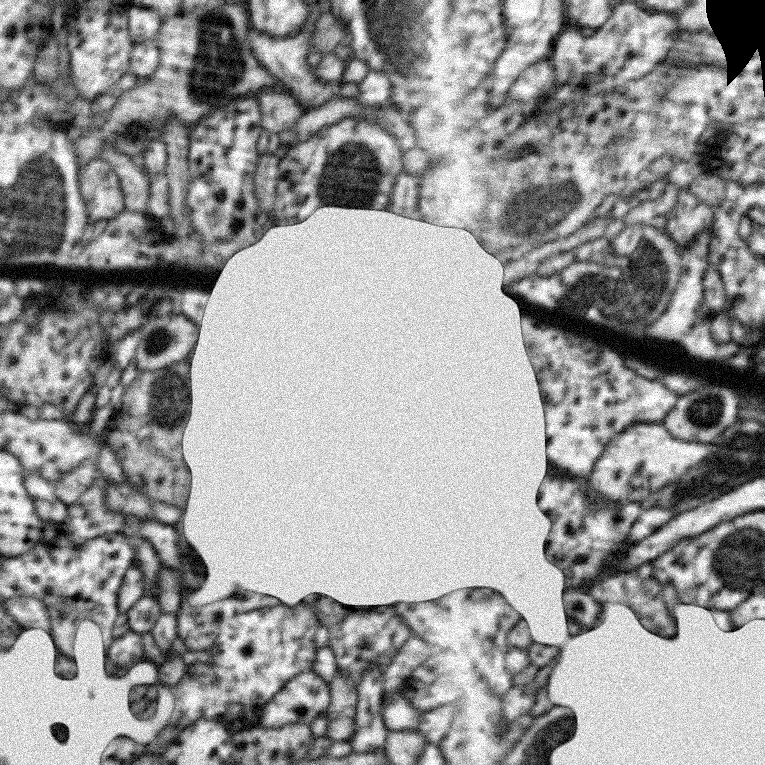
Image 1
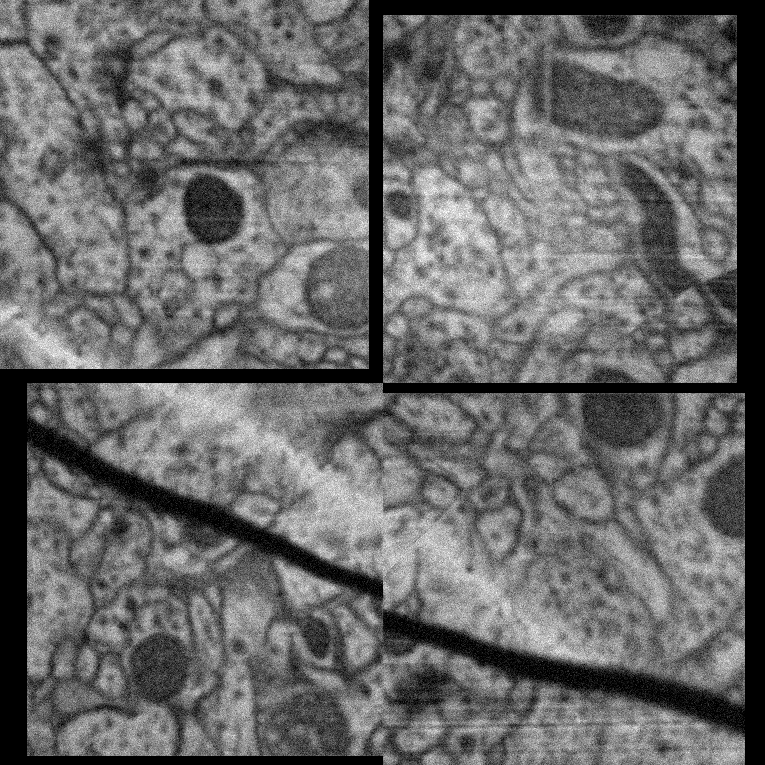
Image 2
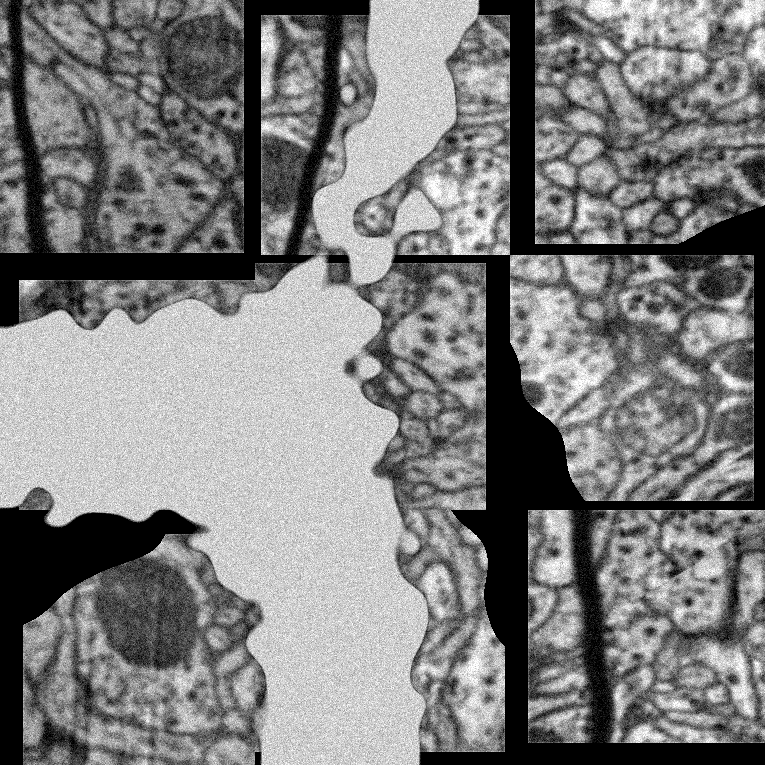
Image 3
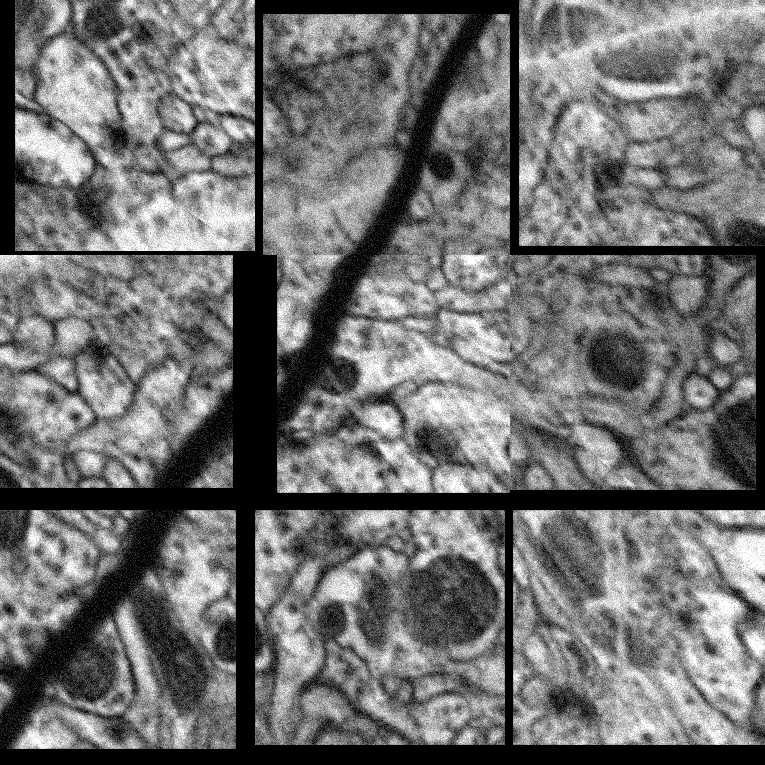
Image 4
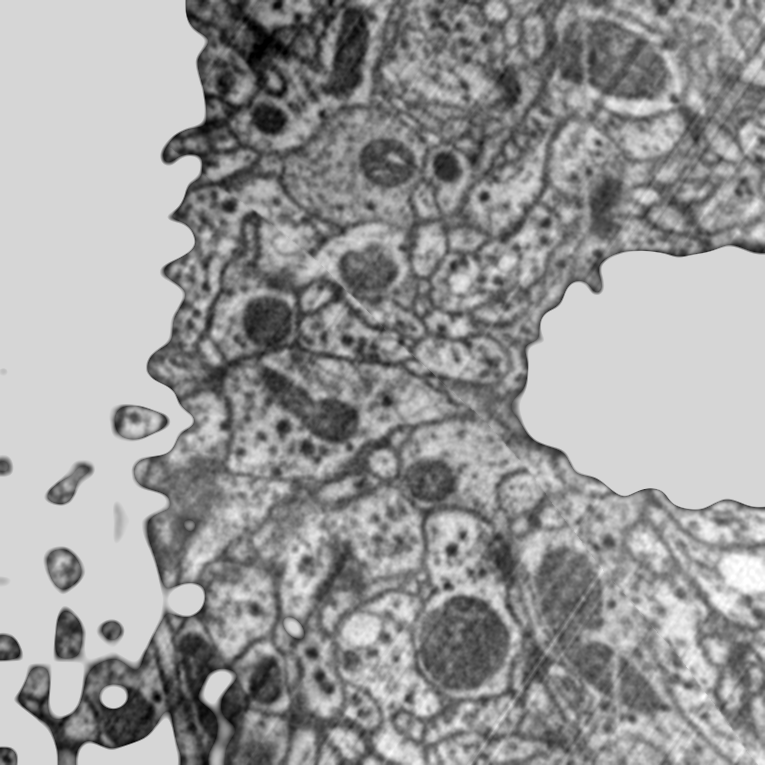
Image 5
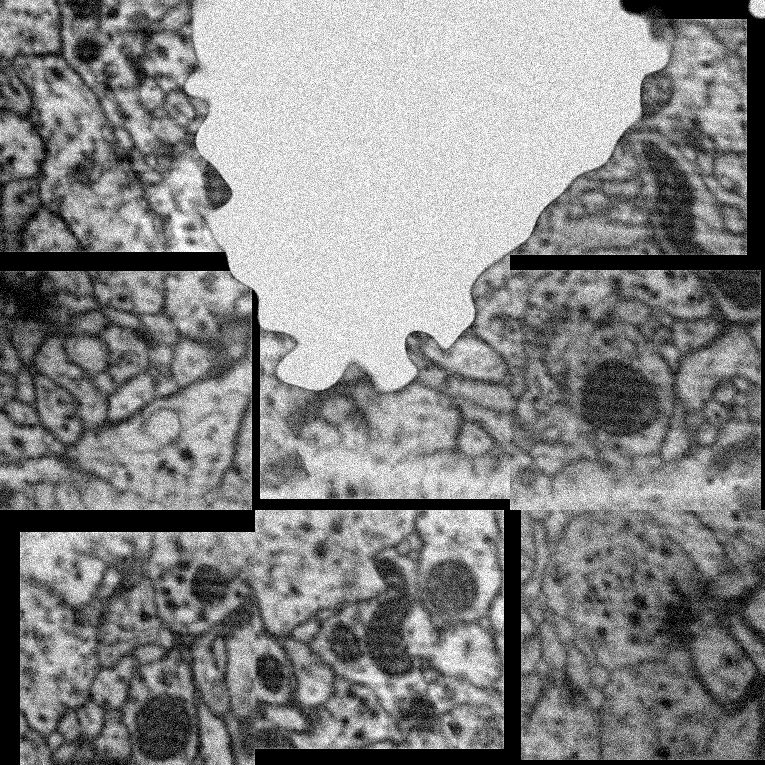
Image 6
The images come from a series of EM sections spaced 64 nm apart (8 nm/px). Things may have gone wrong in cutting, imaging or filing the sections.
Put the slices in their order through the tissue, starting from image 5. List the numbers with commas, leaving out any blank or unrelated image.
5, 4, 1, 3, 6, 2

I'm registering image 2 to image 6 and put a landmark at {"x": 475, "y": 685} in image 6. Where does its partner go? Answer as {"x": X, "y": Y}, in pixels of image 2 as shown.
{"x": 490, "y": 695}

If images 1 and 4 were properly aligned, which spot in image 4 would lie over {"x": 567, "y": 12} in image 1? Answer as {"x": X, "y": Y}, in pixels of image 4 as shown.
{"x": 762, "y": 610}

